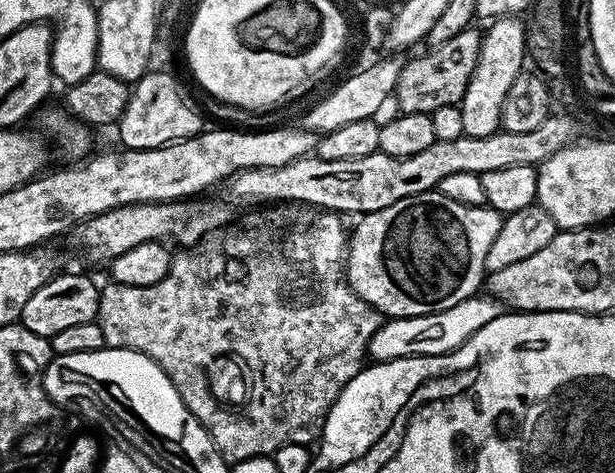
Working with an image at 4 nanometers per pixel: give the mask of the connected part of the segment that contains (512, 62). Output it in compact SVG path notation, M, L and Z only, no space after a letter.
M519 16L498 17L488 26L491 27L487 31L485 29L482 31L479 58L475 61L475 71L471 73L463 101L458 105L461 120L465 123L463 132L469 136L489 136L500 129L501 104L505 104L505 92L509 92L509 88L513 86L513 80L518 78L524 69L523 58L525 62L525 47L527 44L527 28L524 19Z

